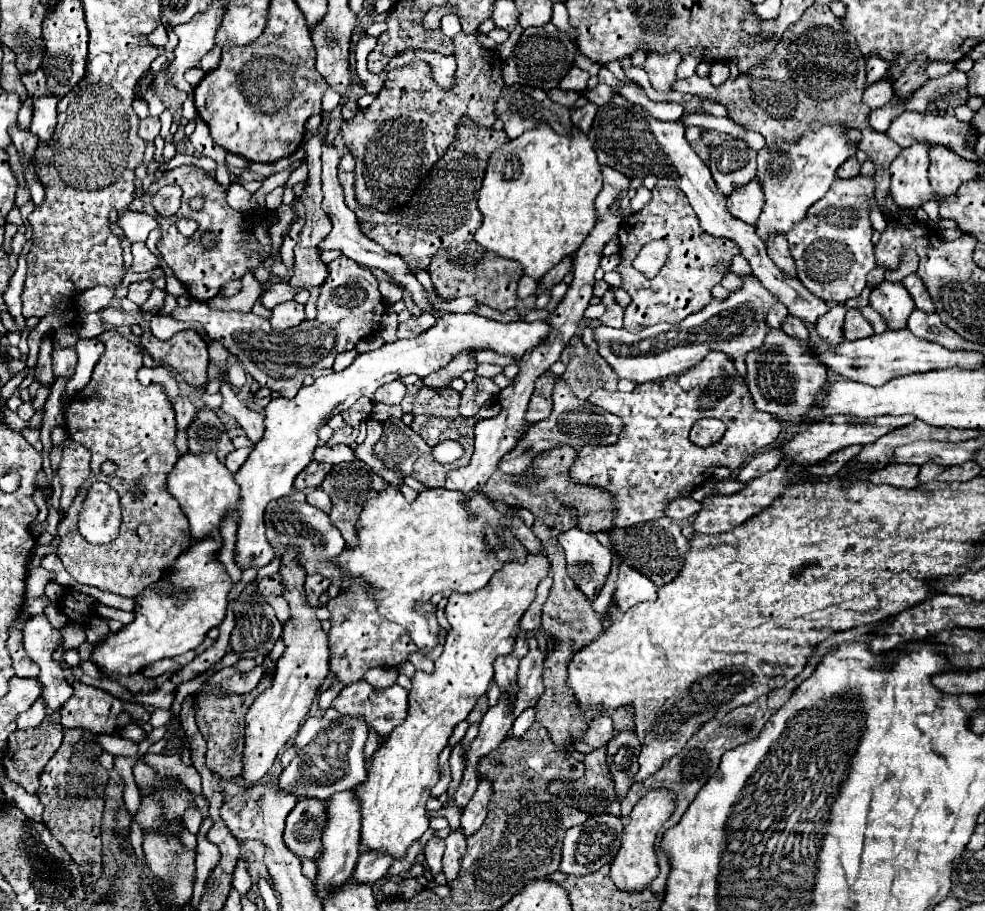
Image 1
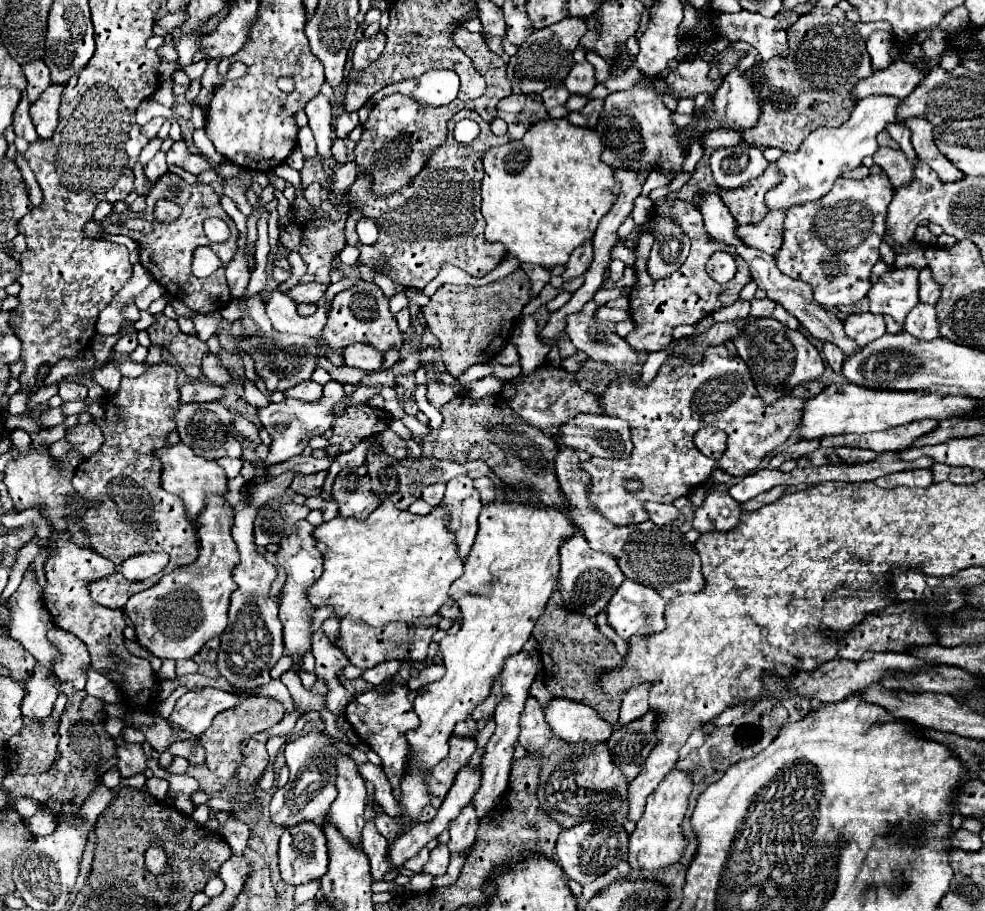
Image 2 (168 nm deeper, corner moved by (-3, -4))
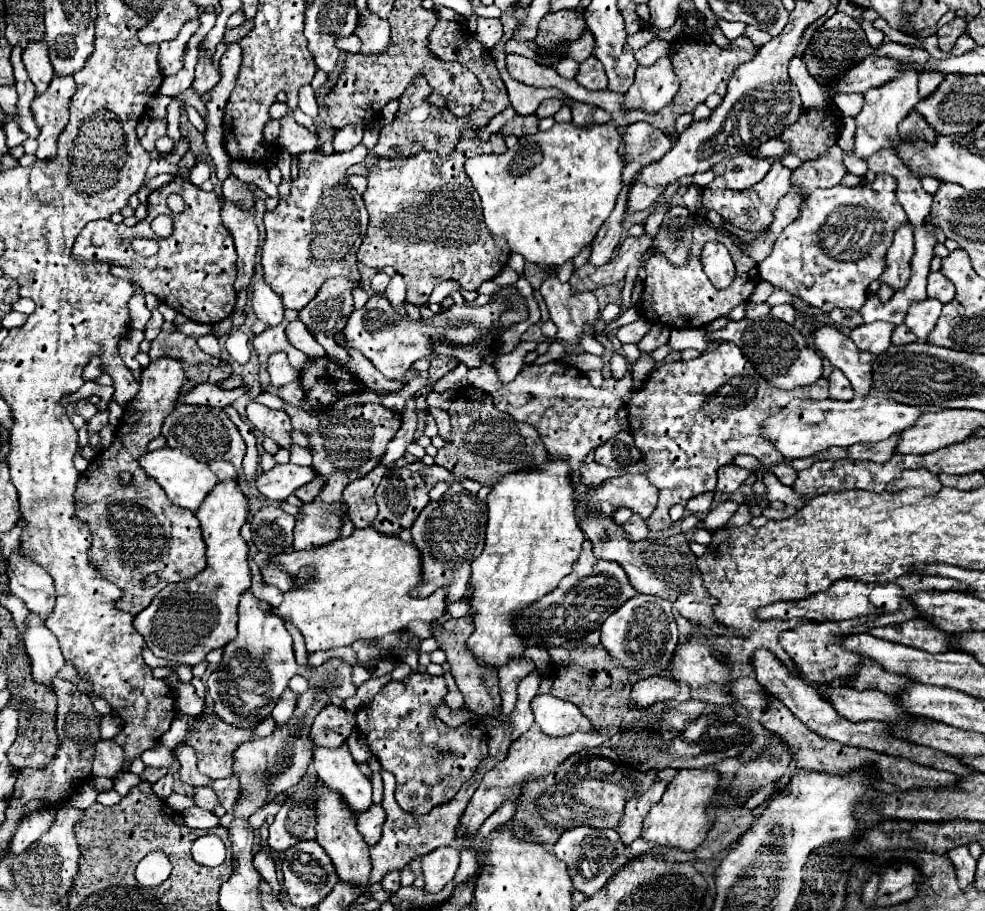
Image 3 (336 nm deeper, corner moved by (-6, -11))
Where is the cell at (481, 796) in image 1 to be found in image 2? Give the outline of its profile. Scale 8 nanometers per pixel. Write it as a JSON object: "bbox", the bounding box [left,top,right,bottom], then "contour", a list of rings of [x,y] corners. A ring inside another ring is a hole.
{"bbox":[473,652,537,818],"contour":[[[519,652],[515,656],[509,656],[505,660],[505,668],[499,676],[501,682],[501,692],[503,692],[503,700],[497,704],[495,708],[495,732],[489,738],[489,744],[485,746],[485,754],[483,754],[483,782],[479,792],[473,798],[473,806],[477,812],[477,818],[483,818],[495,804],[497,800],[503,796],[503,792],[507,790],[507,782],[509,782],[509,774],[511,774],[511,762],[513,762],[513,748],[519,736],[519,716],[525,708],[525,700],[529,696],[529,688],[535,680],[537,674],[537,660],[529,654],[529,652]]]}

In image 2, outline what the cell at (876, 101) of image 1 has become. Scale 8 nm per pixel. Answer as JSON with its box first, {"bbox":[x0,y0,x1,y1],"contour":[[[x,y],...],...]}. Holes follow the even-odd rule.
{"bbox":[853,60,925,100],"contour":[[[897,60],[889,68],[881,72],[873,72],[869,78],[861,80],[861,84],[853,88],[853,96],[867,98],[875,94],[889,94],[903,100],[913,92],[913,88],[921,82],[923,76],[925,74],[917,72],[917,68],[913,68],[911,62]]]}

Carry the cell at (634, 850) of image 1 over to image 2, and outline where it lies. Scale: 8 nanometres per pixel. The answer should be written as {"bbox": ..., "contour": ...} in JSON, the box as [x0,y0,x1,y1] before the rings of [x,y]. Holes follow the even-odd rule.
{"bbox":[629,770,693,870],"contour":[[[673,770],[667,774],[667,778],[657,786],[657,792],[653,792],[647,800],[645,812],[641,820],[637,822],[635,832],[629,836],[629,866],[635,870],[659,870],[667,868],[675,862],[679,862],[685,838],[681,832],[681,822],[687,812],[687,800],[693,790],[693,784],[689,776],[685,776],[679,770]]]}

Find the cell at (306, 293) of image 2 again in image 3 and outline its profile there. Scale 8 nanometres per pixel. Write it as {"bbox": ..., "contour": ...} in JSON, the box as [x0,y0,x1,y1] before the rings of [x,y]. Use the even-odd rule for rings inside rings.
{"bbox":[300,277,362,365],"contour":[[[332,277],[322,285],[316,299],[312,303],[308,303],[308,307],[304,307],[304,311],[300,311],[300,321],[306,325],[306,329],[312,333],[312,337],[326,349],[328,357],[332,361],[340,363],[340,365],[348,363],[348,353],[334,343],[334,335],[346,325],[346,321],[348,321],[348,317],[350,317],[350,313],[354,309],[352,291],[356,287],[362,287],[362,283],[360,281],[350,281],[346,277]]]}

